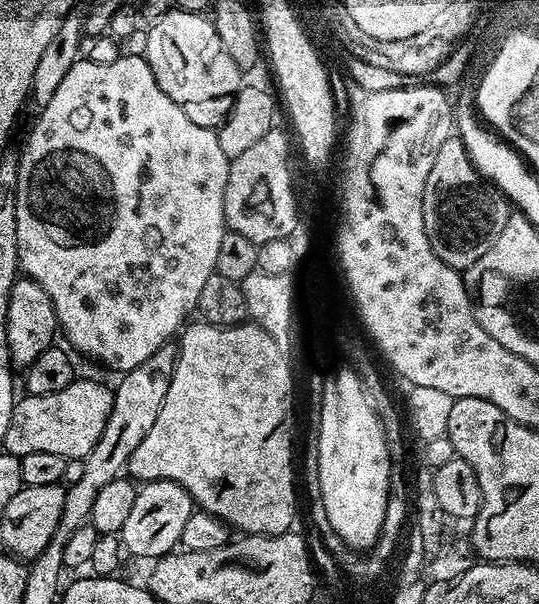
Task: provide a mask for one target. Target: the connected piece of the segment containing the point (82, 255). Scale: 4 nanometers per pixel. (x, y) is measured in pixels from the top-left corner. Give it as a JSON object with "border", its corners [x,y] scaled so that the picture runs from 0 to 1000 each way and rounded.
{"border":[[[223,89],[217,103],[186,106],[167,96],[148,96],[121,123],[121,129],[113,129],[113,142],[106,142],[98,162],[91,162],[82,179],[71,180],[72,194],[50,225],[50,240],[39,245],[32,295],[32,421],[41,455],[48,462],[67,464],[83,487],[91,487],[108,541],[115,555],[117,550],[124,555],[122,568],[141,584],[147,581],[154,589],[186,596],[195,608],[208,609],[213,619],[247,613],[247,606],[262,606],[276,586],[312,568],[349,535],[347,522],[367,512],[373,478],[401,450],[410,394],[425,382],[417,361],[417,308],[425,301],[429,265],[417,248],[410,248],[404,217],[397,210],[382,212],[367,205],[347,185],[353,184],[341,174],[321,169],[321,162],[314,162],[314,156],[291,142],[291,129],[284,129],[284,116],[271,91]]]}

